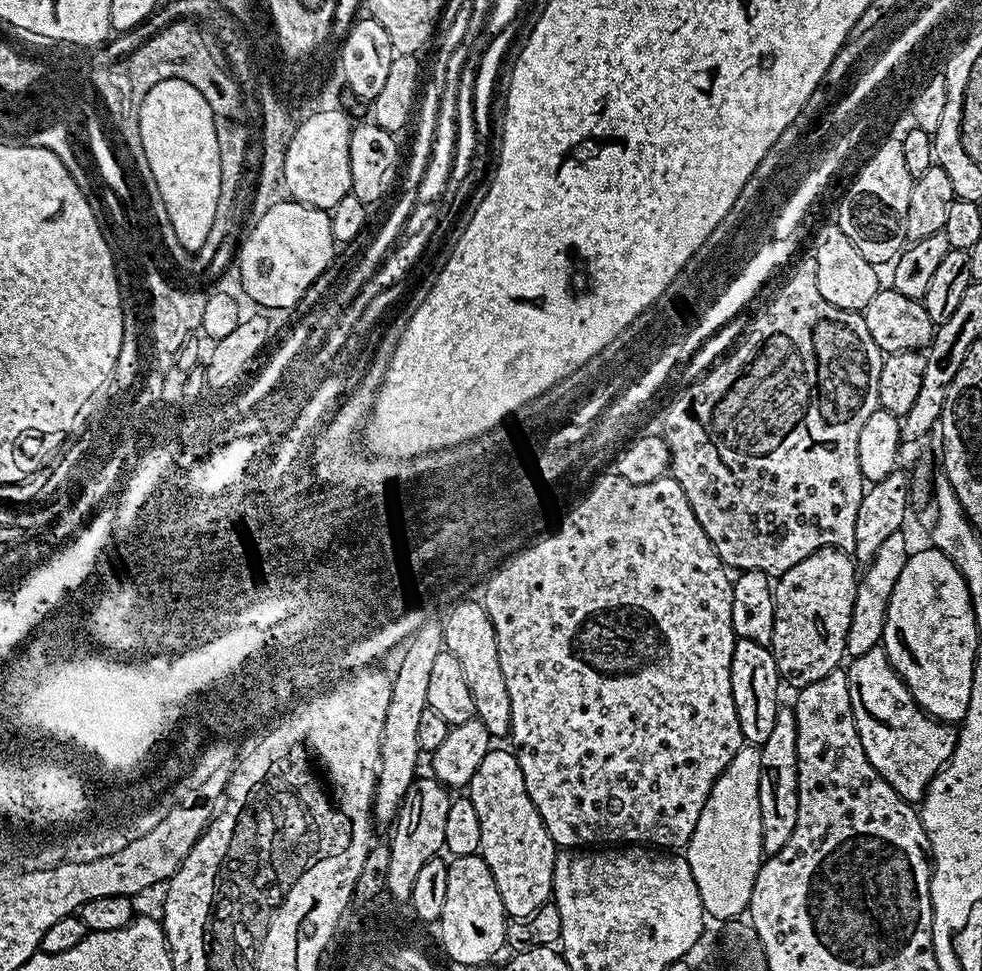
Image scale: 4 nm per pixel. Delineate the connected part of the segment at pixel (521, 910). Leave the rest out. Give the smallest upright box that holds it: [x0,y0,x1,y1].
[466,747,558,918]

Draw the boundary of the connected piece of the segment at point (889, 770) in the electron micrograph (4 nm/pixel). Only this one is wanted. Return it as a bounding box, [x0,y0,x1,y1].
[846,647,957,806]

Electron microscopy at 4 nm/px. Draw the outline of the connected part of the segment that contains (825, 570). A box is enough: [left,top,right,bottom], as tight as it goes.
[770,548,858,690]

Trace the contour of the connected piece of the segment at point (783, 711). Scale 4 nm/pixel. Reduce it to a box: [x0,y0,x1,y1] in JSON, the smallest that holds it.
[758,706,798,857]

